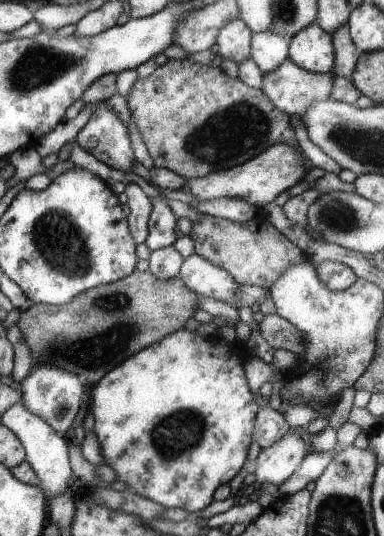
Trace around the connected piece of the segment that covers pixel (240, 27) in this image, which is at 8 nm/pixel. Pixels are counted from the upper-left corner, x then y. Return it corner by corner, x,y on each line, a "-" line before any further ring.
241,19
229,20
217,34
217,52
221,58
243,64
251,60
253,32

